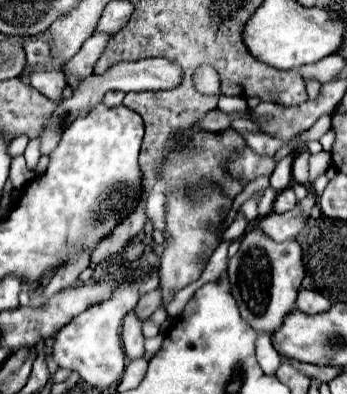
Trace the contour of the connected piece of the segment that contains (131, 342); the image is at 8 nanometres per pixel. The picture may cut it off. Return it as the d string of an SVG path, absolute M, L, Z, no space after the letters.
M130 312L122 324L122 344L128 358L140 358L144 354L144 334L142 334L142 320L136 312Z

